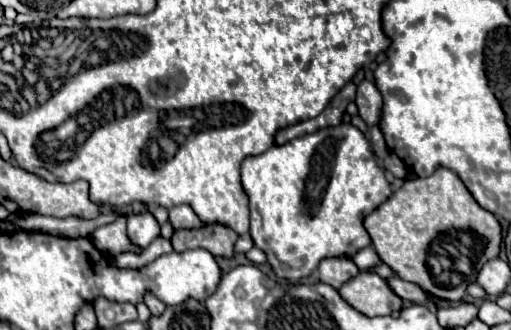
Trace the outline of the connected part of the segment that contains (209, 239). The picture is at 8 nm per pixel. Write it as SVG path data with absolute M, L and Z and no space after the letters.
M204 224L192 230L176 230L172 236L172 246L178 252L190 248L206 248L218 258L230 258L234 254L236 232L222 224Z

